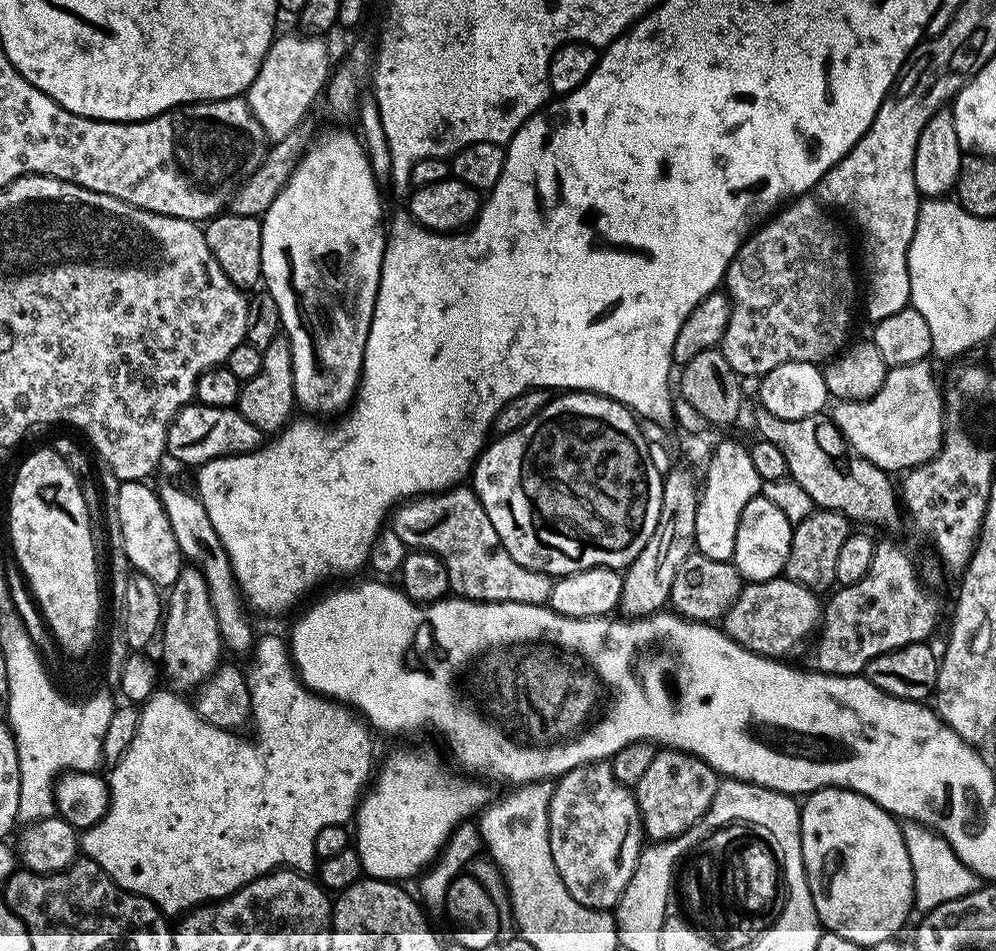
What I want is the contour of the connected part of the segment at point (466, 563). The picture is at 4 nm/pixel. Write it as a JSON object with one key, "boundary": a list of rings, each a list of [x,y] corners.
{"boundary":[[[468,486],[449,488],[446,492],[415,497],[397,507],[390,516],[390,529],[398,534],[408,550],[433,552],[450,574],[450,589],[457,597],[483,604],[522,602],[547,605],[553,577],[518,566],[502,546],[498,530],[486,514],[482,502]]]}

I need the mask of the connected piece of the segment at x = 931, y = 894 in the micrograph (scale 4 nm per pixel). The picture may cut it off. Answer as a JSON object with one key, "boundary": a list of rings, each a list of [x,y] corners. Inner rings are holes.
{"boundary":[[[908,822],[903,825],[906,854],[910,854],[910,866],[914,874],[914,904],[921,913],[950,902],[950,898],[962,898],[978,886],[978,877],[954,854],[952,847],[935,830],[924,824]]]}

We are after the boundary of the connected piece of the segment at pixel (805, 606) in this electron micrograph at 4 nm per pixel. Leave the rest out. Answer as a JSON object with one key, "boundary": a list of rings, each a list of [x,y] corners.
{"boundary":[[[777,578],[757,584],[745,583],[734,606],[723,618],[722,630],[734,642],[738,642],[746,650],[757,652],[759,656],[788,658],[808,635],[811,637],[821,627],[821,624],[821,597],[798,582]]]}

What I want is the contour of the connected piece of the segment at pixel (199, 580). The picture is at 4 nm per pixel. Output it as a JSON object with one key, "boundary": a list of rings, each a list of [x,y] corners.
{"boundary":[[[191,566],[181,567],[178,578],[166,592],[166,615],[162,621],[162,631],[158,636],[160,644],[159,663],[162,665],[162,676],[168,679],[167,687],[177,694],[188,694],[200,687],[212,677],[213,672],[222,663],[222,641],[218,630],[218,620],[214,618],[214,606],[210,606],[210,590],[206,578],[200,571]]]}

